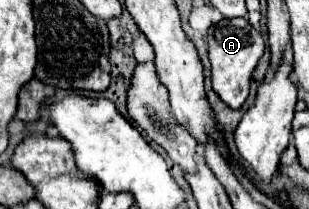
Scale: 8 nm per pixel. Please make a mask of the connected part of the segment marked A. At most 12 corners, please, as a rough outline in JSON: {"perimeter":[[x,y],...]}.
{"perimeter":[[244,18],[208,30],[212,88],[238,110],[264,54]]}

